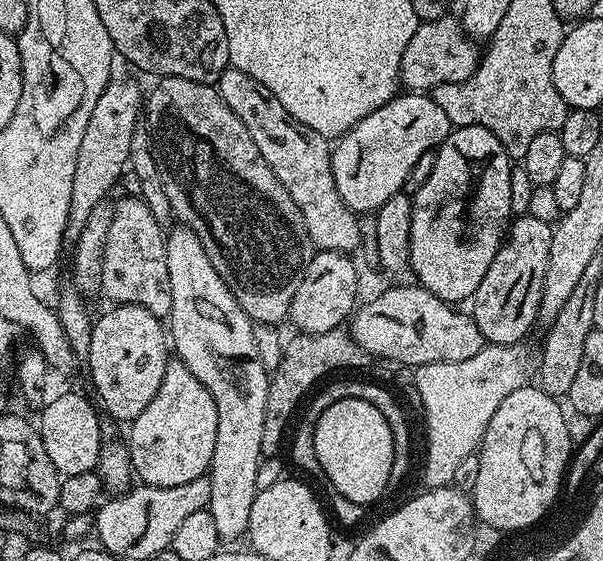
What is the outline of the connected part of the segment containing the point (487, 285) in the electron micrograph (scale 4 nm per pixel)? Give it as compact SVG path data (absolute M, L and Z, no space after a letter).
M518 216L511 221L502 246L472 299L474 323L489 345L518 346L521 338L536 326L553 235L554 226L544 220Z

